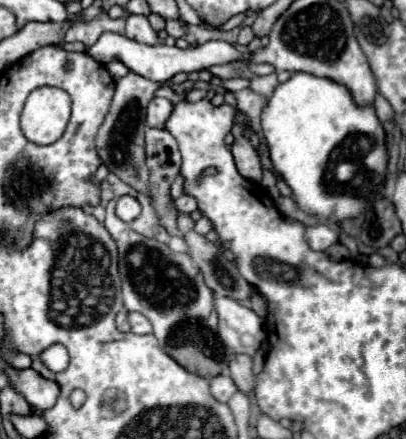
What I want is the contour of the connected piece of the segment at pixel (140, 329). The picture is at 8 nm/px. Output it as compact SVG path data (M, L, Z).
M131 312L129 314L129 324L131 324L131 332L133 334L151 334L153 332L149 320L139 312Z

